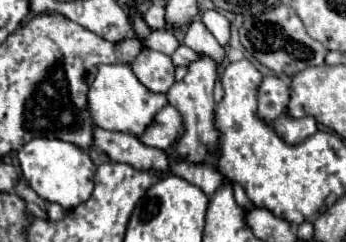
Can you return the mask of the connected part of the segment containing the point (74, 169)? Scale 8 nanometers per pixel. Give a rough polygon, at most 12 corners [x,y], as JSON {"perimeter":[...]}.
{"perimeter":[[33,139],[17,157],[45,201],[91,197],[95,165],[77,145]]}

